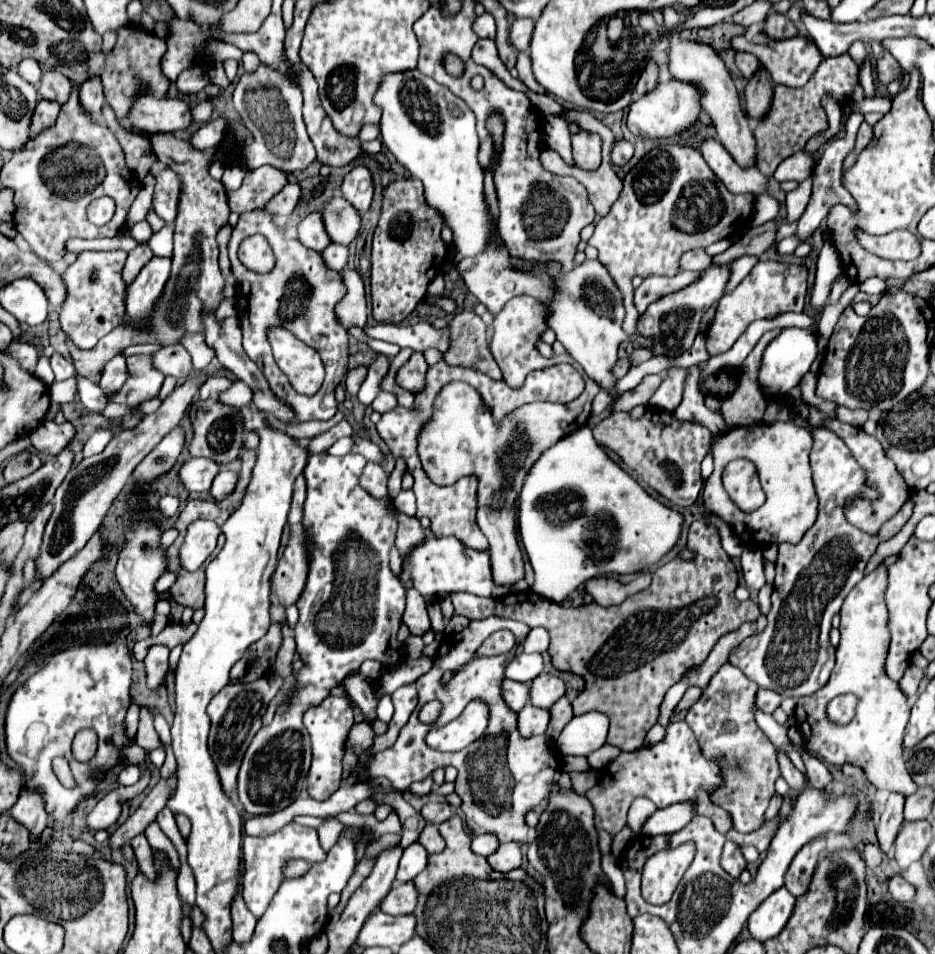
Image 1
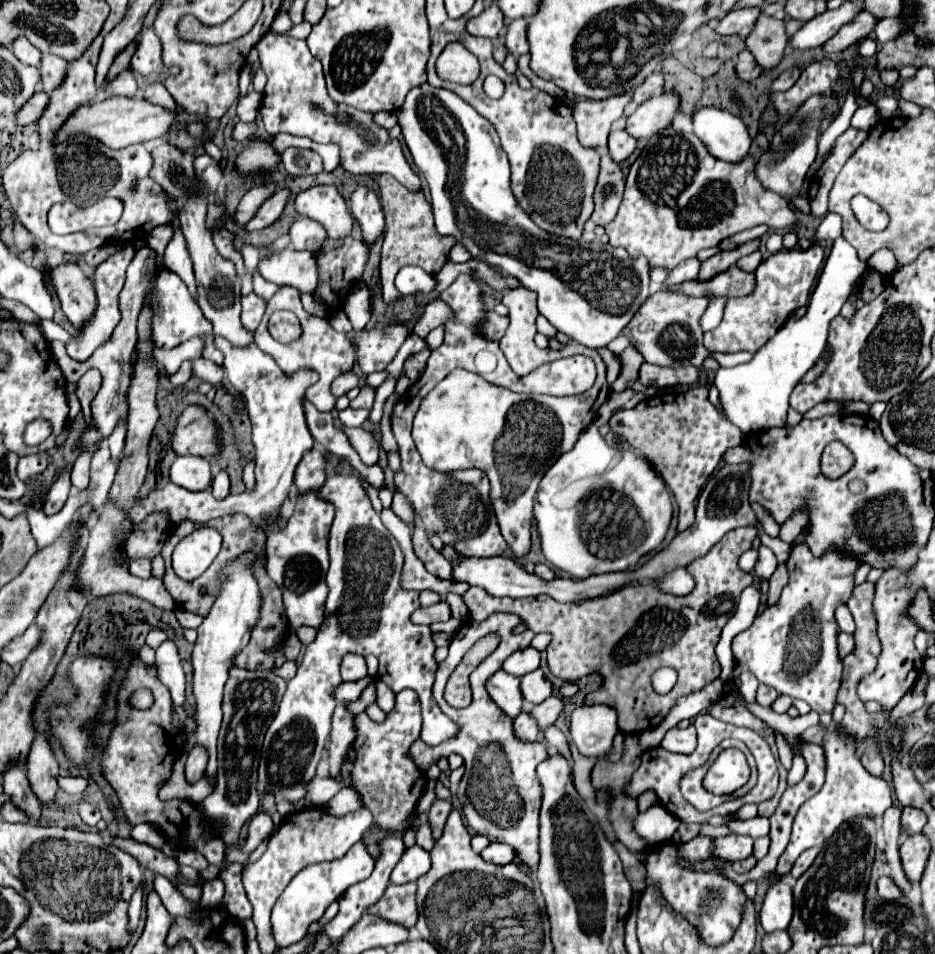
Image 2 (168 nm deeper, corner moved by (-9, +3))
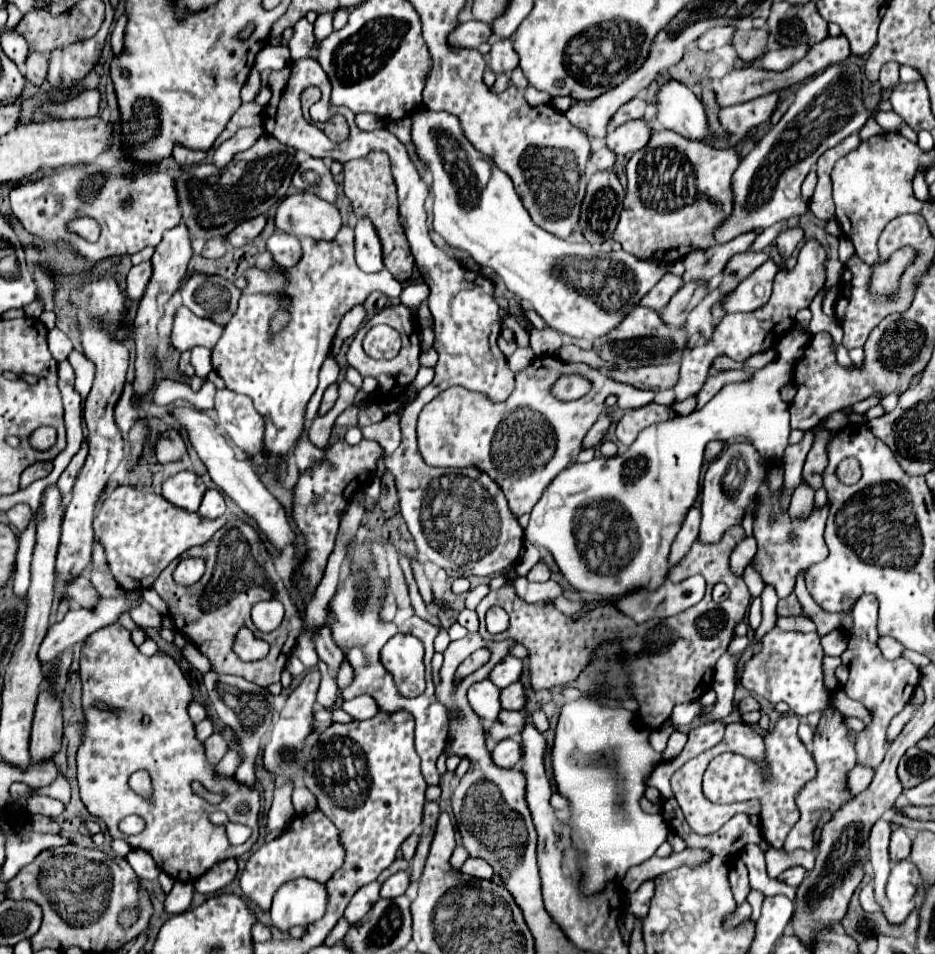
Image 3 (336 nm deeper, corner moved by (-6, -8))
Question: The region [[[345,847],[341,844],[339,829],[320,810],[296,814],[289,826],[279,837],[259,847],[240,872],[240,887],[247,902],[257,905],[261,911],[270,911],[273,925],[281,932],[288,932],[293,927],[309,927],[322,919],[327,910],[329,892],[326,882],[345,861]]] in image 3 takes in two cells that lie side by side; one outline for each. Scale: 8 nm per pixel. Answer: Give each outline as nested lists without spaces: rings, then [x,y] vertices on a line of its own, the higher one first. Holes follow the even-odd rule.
[[[315,810],[310,813],[296,814],[293,821],[290,822],[289,826],[284,829],[279,837],[275,837],[270,843],[264,844],[259,847],[245,865],[245,869],[240,872],[240,887],[243,891],[244,898],[247,902],[257,905],[261,911],[270,911],[273,896],[276,895],[282,885],[292,881],[292,879],[309,878],[315,881],[320,881],[326,884],[329,878],[333,876],[338,869],[341,869],[342,864],[345,861],[345,847],[341,844],[339,835],[339,829],[330,821],[326,815],[320,810]]]
[[[309,878],[292,879],[282,885],[273,896],[270,909],[271,921],[281,932],[288,932],[293,927],[309,927],[322,919],[327,910],[329,892],[326,884]]]

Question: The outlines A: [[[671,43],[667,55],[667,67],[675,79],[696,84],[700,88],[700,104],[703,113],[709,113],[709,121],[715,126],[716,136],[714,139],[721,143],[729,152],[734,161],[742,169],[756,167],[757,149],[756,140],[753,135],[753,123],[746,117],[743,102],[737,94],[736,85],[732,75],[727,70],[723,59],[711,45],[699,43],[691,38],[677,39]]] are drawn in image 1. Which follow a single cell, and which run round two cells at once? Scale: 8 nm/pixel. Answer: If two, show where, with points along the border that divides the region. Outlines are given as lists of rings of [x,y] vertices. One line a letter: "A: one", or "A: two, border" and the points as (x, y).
A: one

